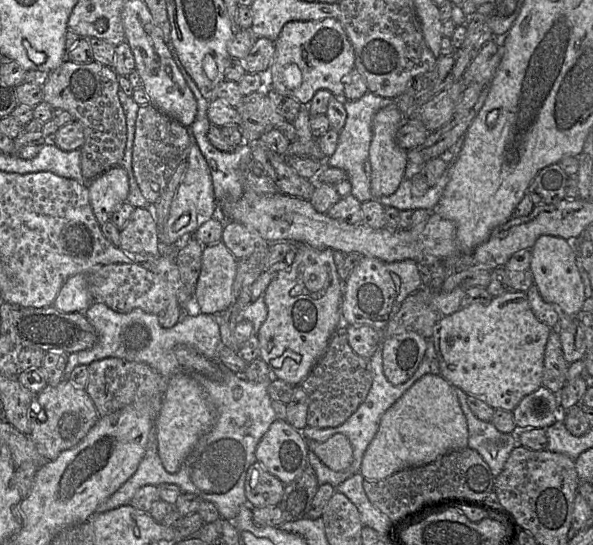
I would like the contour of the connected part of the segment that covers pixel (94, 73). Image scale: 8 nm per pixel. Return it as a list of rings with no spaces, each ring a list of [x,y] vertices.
[[[69,60],[49,73],[42,86],[43,101],[53,109],[69,112],[84,131],[84,143],[80,148],[80,167],[84,178],[90,182],[107,170],[120,166],[124,157],[127,127],[123,107],[118,97],[119,82],[116,72],[96,61],[75,63]]]

